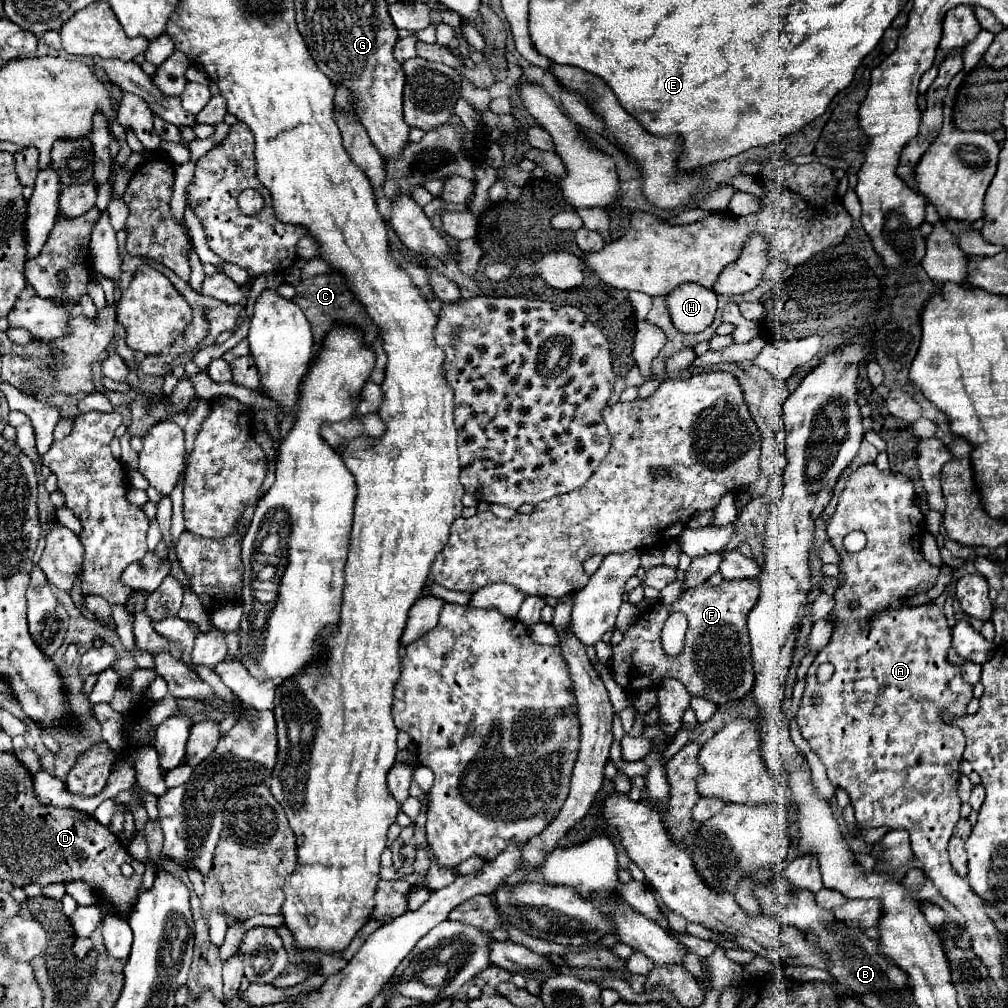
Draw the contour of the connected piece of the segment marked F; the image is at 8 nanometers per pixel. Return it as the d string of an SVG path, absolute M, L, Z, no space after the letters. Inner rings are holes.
M737 579L723 581L717 587L701 583L687 589L671 607L657 603L649 611L641 611L637 621L625 631L623 641L613 647L613 679L625 691L641 691L657 685L663 677L675 677L689 689L691 695L703 695L717 705L749 695L755 677L747 635L747 615L757 599L757 581ZM671 611L681 611L689 621L683 651L675 657L669 657L661 645L661 629Z

